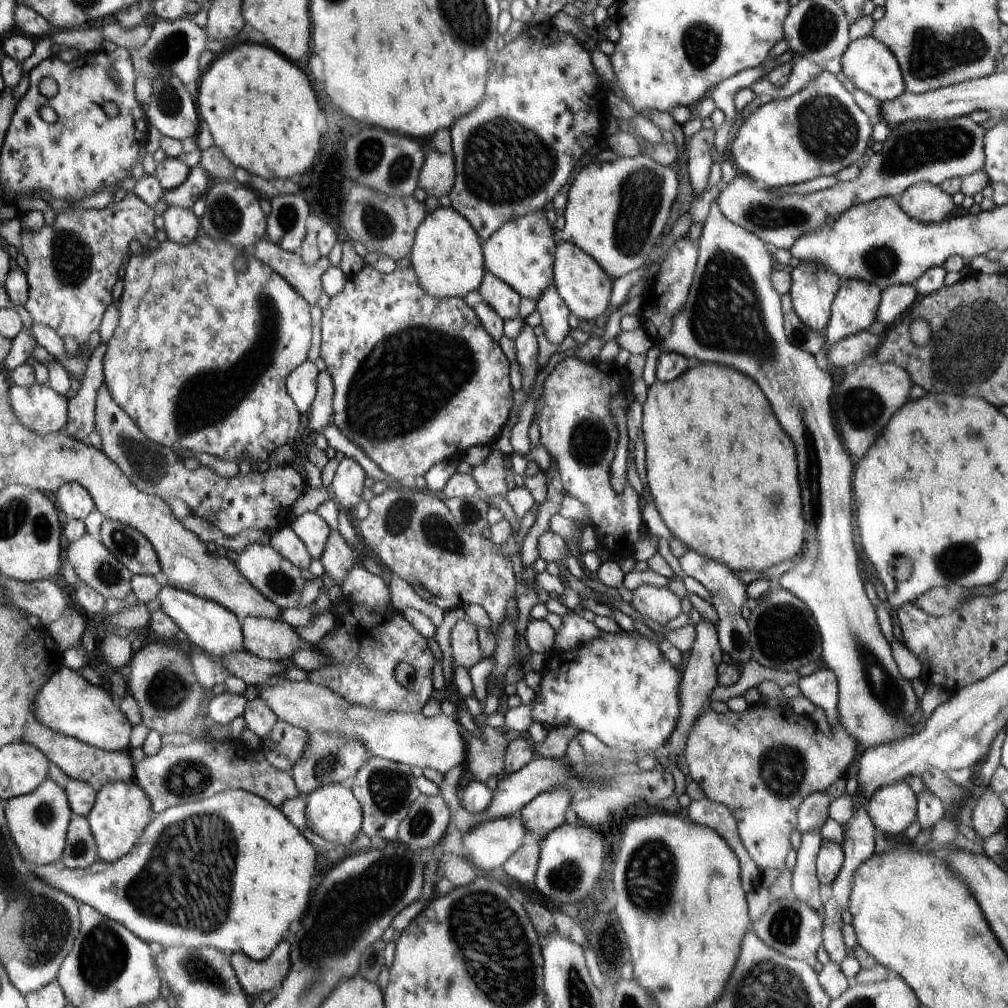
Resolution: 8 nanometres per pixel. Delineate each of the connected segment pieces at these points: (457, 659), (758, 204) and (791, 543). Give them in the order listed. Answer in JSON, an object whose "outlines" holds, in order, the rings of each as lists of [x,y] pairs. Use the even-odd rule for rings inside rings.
{"outlines":[[[[467,619],[458,621],[450,632],[450,648],[454,657],[454,667],[472,668],[482,660],[482,650],[478,643],[478,630]]],[[[968,117],[950,118],[950,120],[914,120],[914,122],[904,122],[898,128],[890,132],[890,137],[884,140],[884,148],[881,152],[869,152],[864,161],[860,164],[860,175],[851,182],[838,182],[830,188],[812,192],[806,195],[775,195],[769,190],[760,190],[754,186],[754,181],[748,176],[738,174],[730,184],[726,184],[720,195],[716,198],[718,209],[722,215],[740,226],[743,230],[754,234],[756,238],[764,243],[773,244],[777,249],[793,248],[794,242],[812,230],[820,230],[825,224],[828,216],[838,218],[842,212],[850,210],[852,206],[877,200],[877,198],[896,198],[904,190],[911,188],[914,184],[926,182],[939,186],[945,180],[951,178],[963,178],[971,176],[983,170],[985,164],[984,128]]],[[[702,363],[694,368],[688,368],[674,382],[666,384],[666,382],[656,380],[648,390],[648,399],[643,407],[641,432],[646,444],[646,476],[650,494],[654,499],[654,506],[656,506],[660,518],[664,520],[668,531],[672,536],[684,542],[689,550],[700,556],[706,556],[710,560],[722,562],[736,573],[750,570],[762,571],[785,560],[795,560],[802,553],[805,542],[805,524],[802,500],[800,500],[800,482],[798,482],[798,470],[796,470],[796,450],[794,450],[794,444],[788,438],[788,434],[778,424],[770,402],[766,400],[762,390],[754,384],[754,380],[750,380],[742,372],[726,368],[726,366],[722,368],[718,364]]]]}

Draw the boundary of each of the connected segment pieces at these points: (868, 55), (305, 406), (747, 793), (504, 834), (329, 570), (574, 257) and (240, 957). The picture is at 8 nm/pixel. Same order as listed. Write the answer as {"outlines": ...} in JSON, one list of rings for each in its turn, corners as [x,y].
{"outlines":[[[[872,36],[850,42],[846,52],[840,56],[840,62],[842,62],[844,76],[858,88],[858,91],[870,94],[872,98],[876,98],[880,102],[892,102],[906,92],[896,56],[892,54],[892,50],[886,44]]],[[[310,360],[300,364],[286,380],[286,390],[300,413],[310,411],[316,400],[320,371]]],[[[758,703],[741,714],[719,714],[708,706],[704,709],[706,712],[694,722],[684,746],[688,775],[700,786],[705,798],[724,804],[734,814],[738,835],[758,868],[762,872],[766,868],[782,871],[792,848],[790,835],[797,828],[798,806],[806,796],[826,790],[846,775],[857,756],[856,740],[848,736],[840,718],[830,726],[831,733],[825,735],[809,716],[795,714],[788,704],[772,711]]],[[[518,812],[514,816],[516,818],[508,817],[500,820],[492,820],[492,822],[486,822],[486,824],[478,824],[470,832],[463,833],[462,842],[464,843],[464,848],[468,850],[468,857],[464,857],[472,866],[486,871],[493,871],[496,868],[500,868],[527,841],[530,830],[524,828],[522,818],[518,819]]],[[[330,529],[328,543],[320,556],[320,562],[324,567],[324,574],[332,576],[332,580],[338,586],[344,582],[348,570],[356,563],[357,559],[353,556],[352,549],[338,530]]],[[[561,241],[557,244],[553,263],[553,282],[564,304],[579,321],[595,323],[598,316],[604,315],[610,306],[613,282],[588,254],[572,242]]],[[[282,940],[266,960],[257,962],[238,952],[230,956],[229,964],[248,998],[280,987],[290,970],[291,945]]]]}

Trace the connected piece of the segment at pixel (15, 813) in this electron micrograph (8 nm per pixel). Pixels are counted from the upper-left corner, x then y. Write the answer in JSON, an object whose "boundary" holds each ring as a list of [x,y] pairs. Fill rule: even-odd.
{"boundary":[[[46,778],[31,794],[16,796],[4,802],[4,808],[9,832],[26,862],[31,865],[48,865],[60,861],[66,846],[66,832],[74,816],[65,788]]]}

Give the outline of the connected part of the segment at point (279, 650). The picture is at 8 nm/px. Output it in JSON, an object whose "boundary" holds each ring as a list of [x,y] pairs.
{"boundary":[[[247,617],[240,620],[242,646],[249,654],[270,661],[292,658],[298,650],[312,649],[294,628],[280,620]]]}

